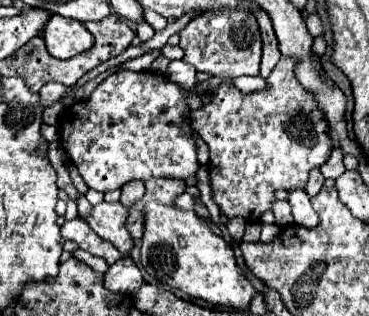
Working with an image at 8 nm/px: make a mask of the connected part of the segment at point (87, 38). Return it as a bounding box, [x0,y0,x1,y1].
[43,16,95,60]

